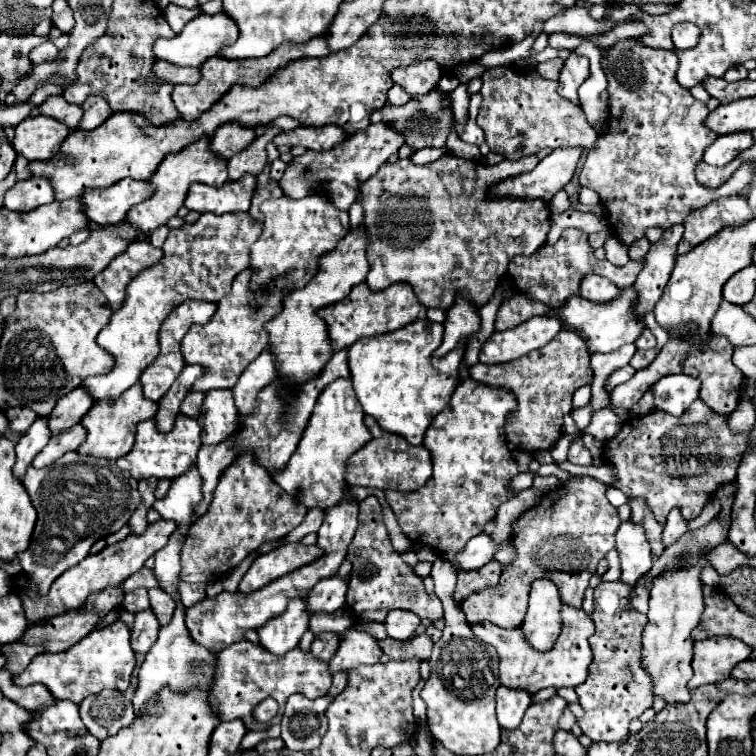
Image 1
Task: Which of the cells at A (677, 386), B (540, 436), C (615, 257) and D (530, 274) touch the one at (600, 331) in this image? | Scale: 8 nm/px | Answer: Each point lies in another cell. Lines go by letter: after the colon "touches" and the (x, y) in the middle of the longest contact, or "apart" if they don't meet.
A: apart
B: touches (587, 347)
C: apart
D: touches (566, 302)

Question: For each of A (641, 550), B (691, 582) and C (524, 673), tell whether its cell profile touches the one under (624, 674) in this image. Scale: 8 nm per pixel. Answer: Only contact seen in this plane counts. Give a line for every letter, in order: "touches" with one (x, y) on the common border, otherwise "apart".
A: touches (624, 584)
B: touches (640, 656)
C: touches (591, 651)

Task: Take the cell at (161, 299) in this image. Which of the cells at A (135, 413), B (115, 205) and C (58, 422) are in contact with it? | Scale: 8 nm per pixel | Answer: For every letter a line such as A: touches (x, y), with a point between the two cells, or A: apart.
A: touches (119, 395)
B: apart
C: touches (89, 391)

